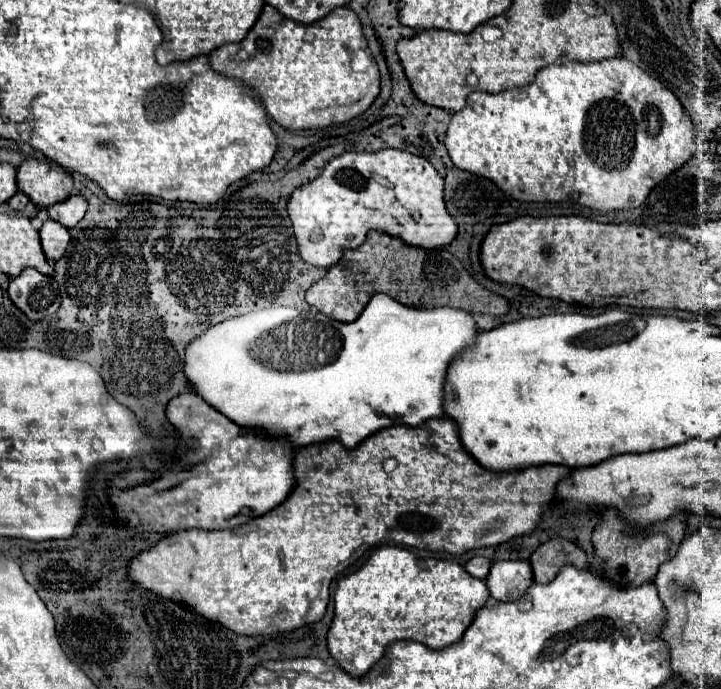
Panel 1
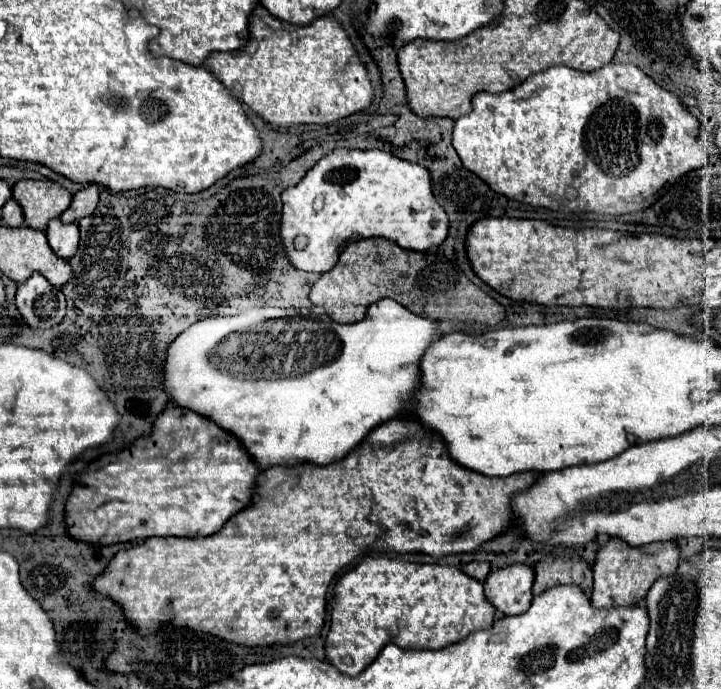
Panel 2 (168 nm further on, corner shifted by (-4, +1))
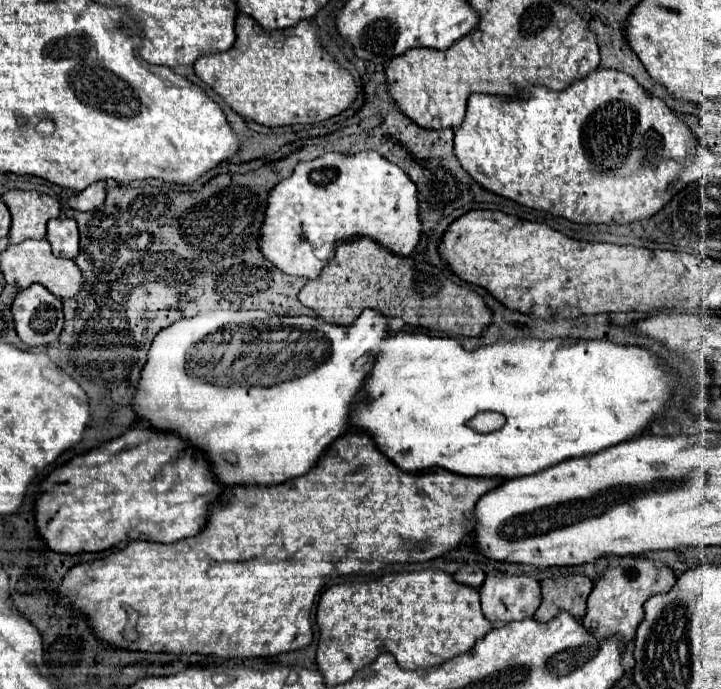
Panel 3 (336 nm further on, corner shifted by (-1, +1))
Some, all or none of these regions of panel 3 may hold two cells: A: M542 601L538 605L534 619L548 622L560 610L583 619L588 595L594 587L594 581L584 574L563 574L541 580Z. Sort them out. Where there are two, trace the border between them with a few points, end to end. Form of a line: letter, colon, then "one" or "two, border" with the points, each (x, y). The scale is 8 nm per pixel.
A: one

